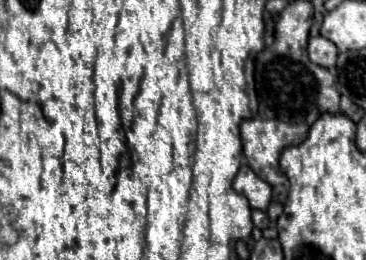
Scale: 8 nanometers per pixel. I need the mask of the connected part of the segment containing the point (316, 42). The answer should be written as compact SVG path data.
M314 36L308 40L308 56L314 64L320 64L324 68L332 68L338 58L338 48L326 40L324 36Z

